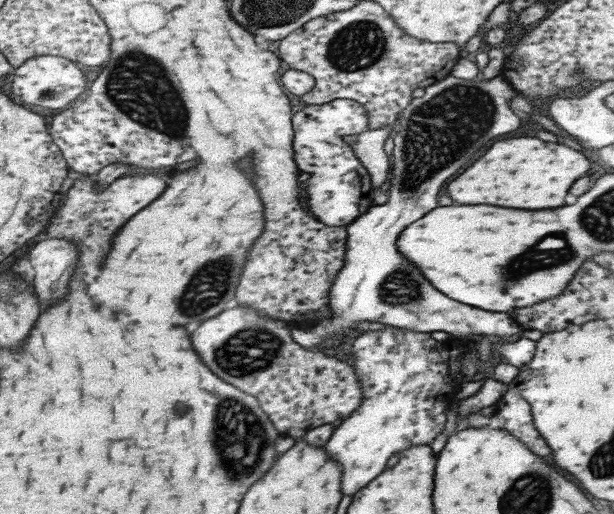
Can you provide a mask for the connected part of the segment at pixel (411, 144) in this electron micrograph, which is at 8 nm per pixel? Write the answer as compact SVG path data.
M447 75L445 79L437 81L437 85L425 87L425 95L413 99L401 111L399 119L395 121L397 133L389 153L391 175L381 185L387 201L383 205L369 207L367 213L357 217L357 221L345 225L345 265L333 281L329 299L333 315L329 321L319 321L313 327L291 329L295 343L299 343L303 349L309 349L321 343L327 335L343 337L349 329L363 321L379 321L383 325L405 327L421 333L445 331L455 339L465 339L469 333L507 337L517 337L521 333L521 327L509 313L473 309L437 293L437 289L419 277L419 271L395 251L397 233L405 229L405 225L423 217L429 209L437 207L437 191L465 165L467 157L471 157L487 141L507 135L519 127L519 119L507 107L509 99L515 95L517 93L511 89L511 85L499 75L489 81L467 81Z

